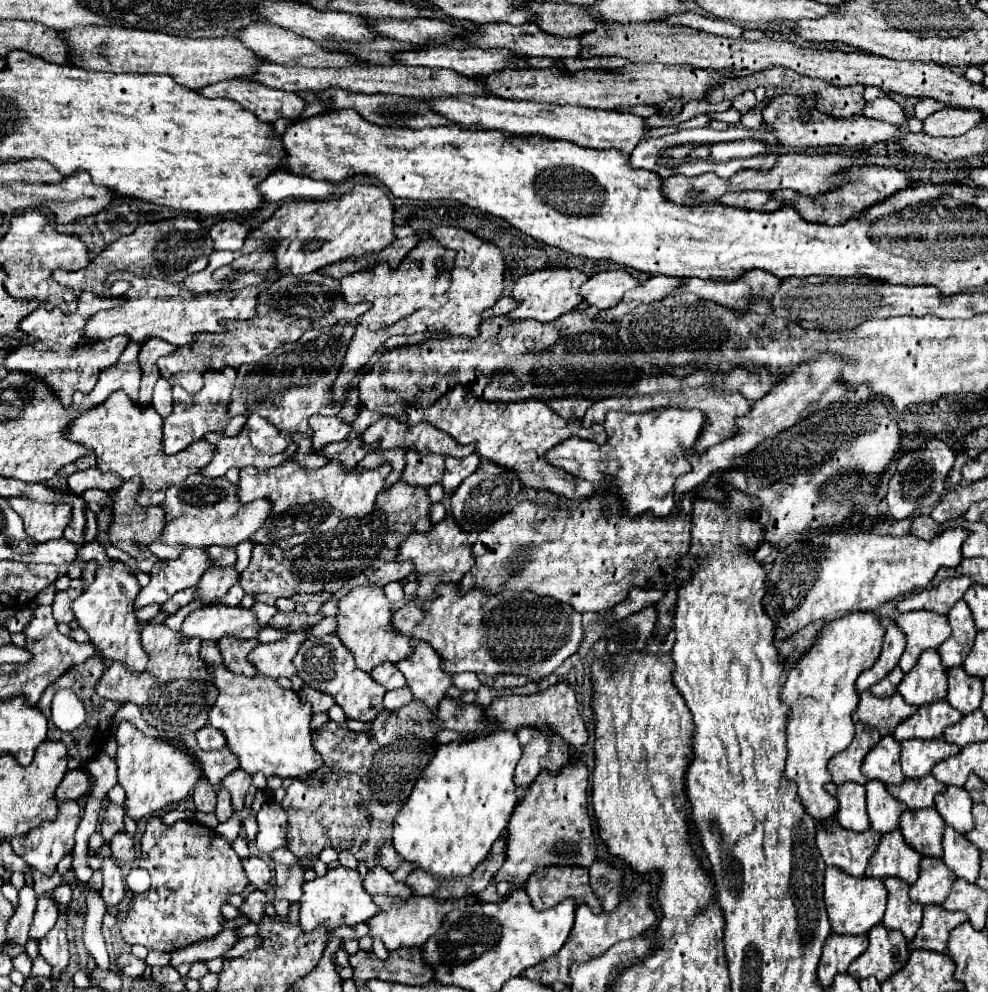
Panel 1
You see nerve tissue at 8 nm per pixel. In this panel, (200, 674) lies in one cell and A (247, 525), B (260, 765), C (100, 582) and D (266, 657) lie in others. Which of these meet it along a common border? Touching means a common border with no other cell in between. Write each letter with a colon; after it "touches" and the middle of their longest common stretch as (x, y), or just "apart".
A: apart
B: touches (216, 696)
C: touches (146, 651)
D: apart

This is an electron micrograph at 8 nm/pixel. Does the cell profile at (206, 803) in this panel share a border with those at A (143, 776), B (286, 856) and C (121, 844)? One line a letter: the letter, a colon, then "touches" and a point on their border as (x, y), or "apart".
A: touches (195, 785)
B: apart
C: apart

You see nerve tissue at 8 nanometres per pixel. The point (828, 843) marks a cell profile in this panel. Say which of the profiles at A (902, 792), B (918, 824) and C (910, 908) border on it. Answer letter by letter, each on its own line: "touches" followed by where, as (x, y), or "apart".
A: apart
B: apart
C: apart

